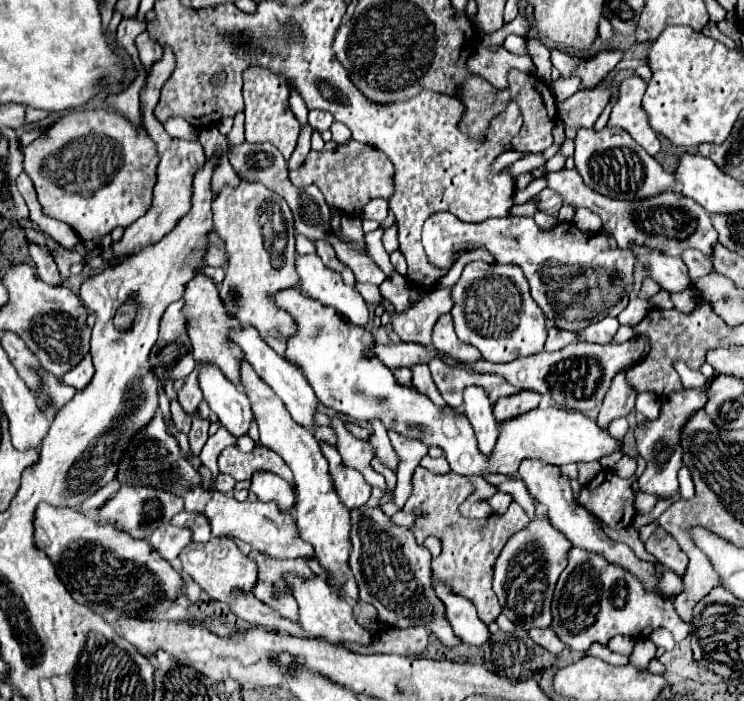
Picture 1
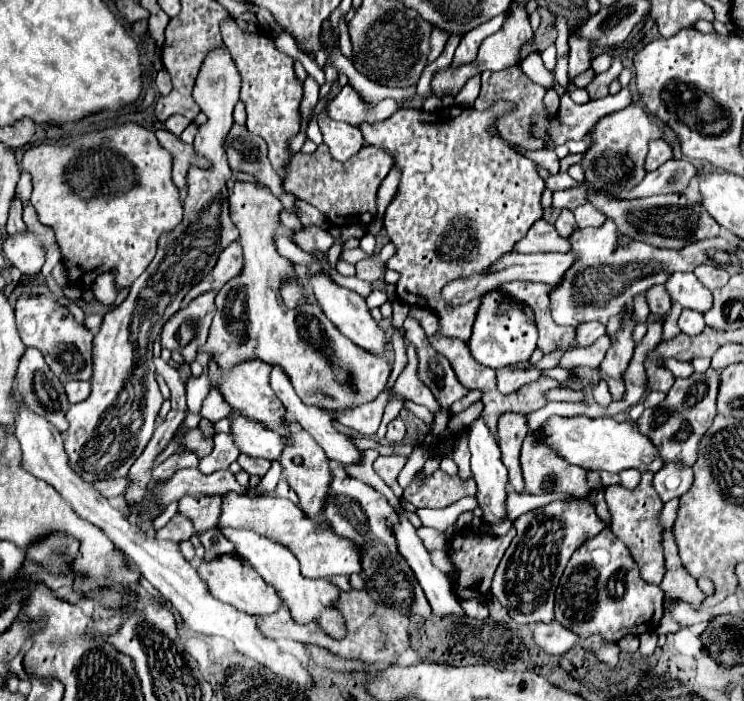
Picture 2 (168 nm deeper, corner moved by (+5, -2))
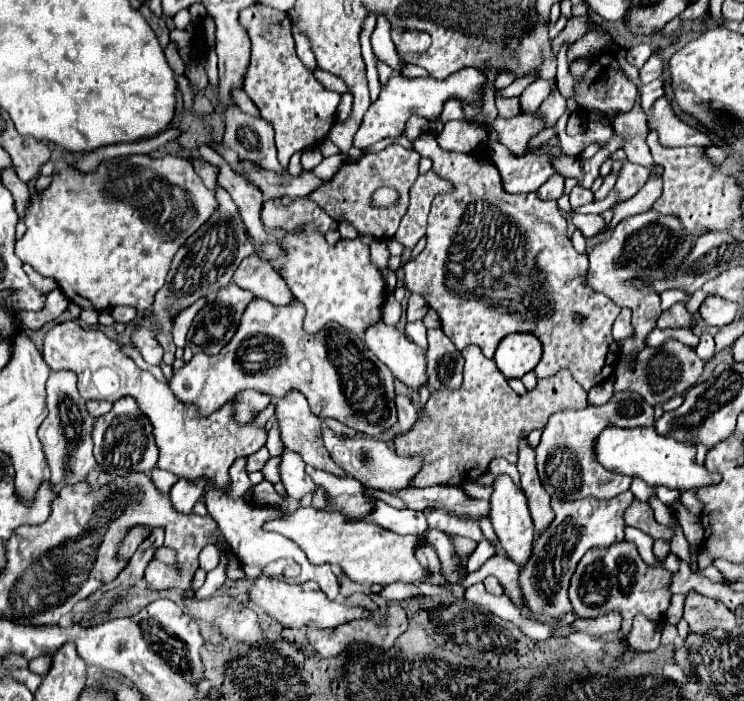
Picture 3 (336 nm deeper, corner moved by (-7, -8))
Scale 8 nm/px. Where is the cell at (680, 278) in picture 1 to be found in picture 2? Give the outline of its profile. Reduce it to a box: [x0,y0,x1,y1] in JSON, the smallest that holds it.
[664,272,712,312]

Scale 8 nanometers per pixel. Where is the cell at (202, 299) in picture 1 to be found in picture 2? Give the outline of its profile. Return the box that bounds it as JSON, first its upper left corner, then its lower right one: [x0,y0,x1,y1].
[204,358,286,436]

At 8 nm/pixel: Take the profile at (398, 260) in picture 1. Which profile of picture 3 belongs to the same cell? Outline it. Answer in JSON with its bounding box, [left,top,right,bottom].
[406,294,428,322]

